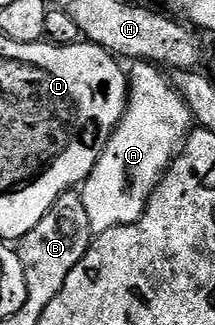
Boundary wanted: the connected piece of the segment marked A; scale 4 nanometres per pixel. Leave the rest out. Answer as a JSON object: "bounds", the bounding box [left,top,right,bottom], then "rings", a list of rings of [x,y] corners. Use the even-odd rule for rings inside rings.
{"bounds":[81,61,193,235],"rings":[[[137,61],[130,68],[125,115],[81,186],[89,227],[95,235],[141,219],[151,192],[159,185],[193,129],[193,118],[185,99],[181,99],[160,66]]]}

